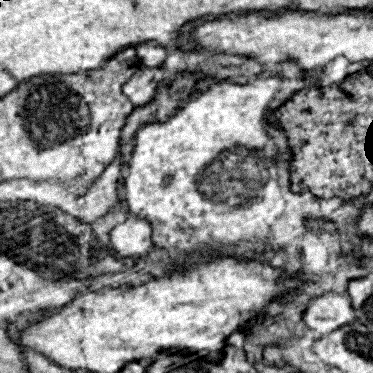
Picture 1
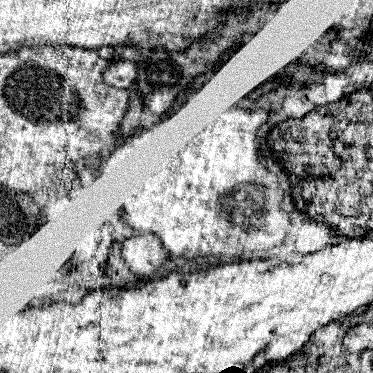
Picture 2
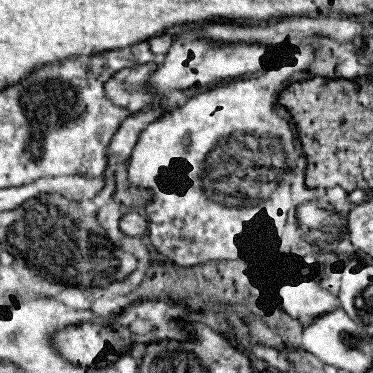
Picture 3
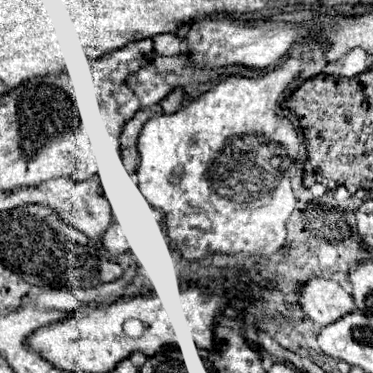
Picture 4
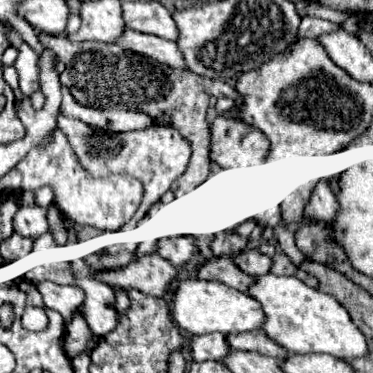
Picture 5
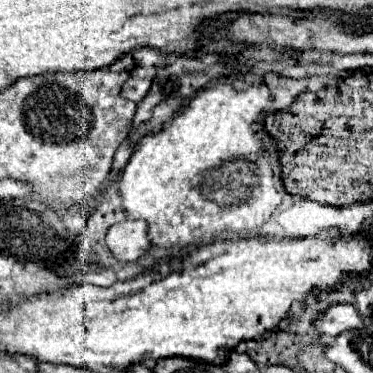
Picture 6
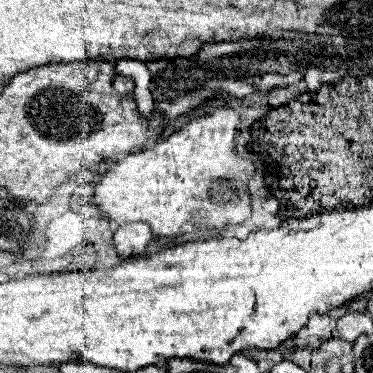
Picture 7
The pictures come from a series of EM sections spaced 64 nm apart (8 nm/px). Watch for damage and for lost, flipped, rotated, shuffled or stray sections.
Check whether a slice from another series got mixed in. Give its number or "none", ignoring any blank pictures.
5

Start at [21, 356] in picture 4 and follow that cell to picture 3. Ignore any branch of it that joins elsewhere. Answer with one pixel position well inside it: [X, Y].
[23, 335]

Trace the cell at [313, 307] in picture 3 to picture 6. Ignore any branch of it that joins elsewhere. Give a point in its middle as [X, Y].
[340, 317]

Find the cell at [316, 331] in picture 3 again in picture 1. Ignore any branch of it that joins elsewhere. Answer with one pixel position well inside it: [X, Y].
[366, 358]

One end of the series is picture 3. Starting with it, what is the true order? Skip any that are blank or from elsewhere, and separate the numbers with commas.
3, 4, 1, 6, 2, 7

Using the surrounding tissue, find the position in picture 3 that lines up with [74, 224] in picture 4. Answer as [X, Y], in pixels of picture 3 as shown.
[87, 217]

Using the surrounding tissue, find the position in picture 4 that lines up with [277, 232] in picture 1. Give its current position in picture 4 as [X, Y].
[284, 229]

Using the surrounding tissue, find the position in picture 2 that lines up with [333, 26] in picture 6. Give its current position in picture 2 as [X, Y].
[349, 43]

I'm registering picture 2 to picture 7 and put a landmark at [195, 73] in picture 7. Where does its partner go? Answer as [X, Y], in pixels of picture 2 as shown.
[186, 63]

